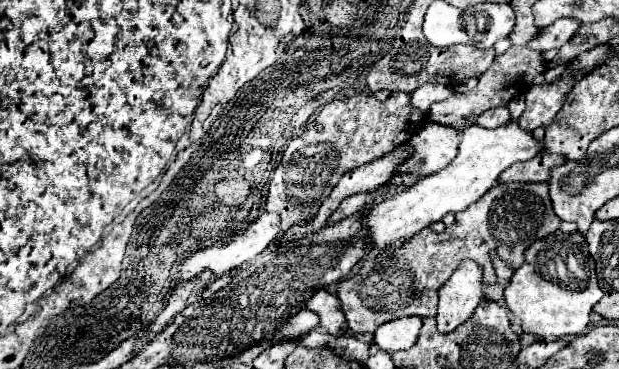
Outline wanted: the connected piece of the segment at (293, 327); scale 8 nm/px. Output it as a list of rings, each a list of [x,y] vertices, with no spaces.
[[[301,309],[297,315],[293,315],[289,319],[289,323],[285,323],[277,331],[277,335],[281,341],[299,341],[309,331],[313,331],[317,325],[319,325],[319,315],[309,311],[309,309]]]

